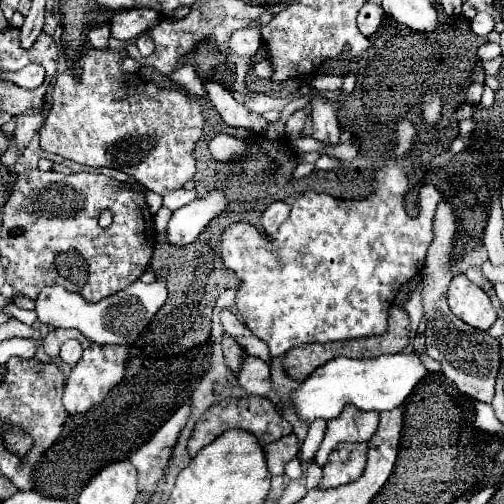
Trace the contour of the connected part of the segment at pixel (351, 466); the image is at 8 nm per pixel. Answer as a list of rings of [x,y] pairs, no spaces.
[[[363,442],[339,444],[331,452],[331,456],[323,468],[323,480],[321,480],[319,488],[335,488],[335,486],[357,480],[365,470],[367,450],[369,450],[367,442],[365,444]]]

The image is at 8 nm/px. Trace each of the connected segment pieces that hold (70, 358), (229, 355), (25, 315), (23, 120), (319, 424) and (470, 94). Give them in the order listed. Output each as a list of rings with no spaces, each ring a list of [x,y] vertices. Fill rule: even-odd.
[[[67,340],[67,342],[61,346],[59,358],[61,358],[65,364],[77,364],[77,362],[81,360],[81,354],[83,354],[83,348],[81,348],[79,340]]]
[[[223,334],[223,342],[221,342],[221,346],[223,346],[223,354],[225,354],[225,362],[227,362],[227,366],[231,368],[231,372],[235,372],[237,370],[237,362],[239,362],[239,354],[241,354],[241,348],[239,348],[239,344],[229,336],[229,334]]]
[[[7,306],[5,312],[13,314],[17,320],[21,320],[21,322],[25,322],[25,324],[29,324],[29,326],[37,320],[37,316],[35,316],[33,310],[21,310],[21,308],[17,308],[17,306]]]
[[[25,112],[21,116],[17,116],[17,128],[13,132],[13,140],[17,150],[25,150],[27,144],[31,142],[35,130],[39,130],[43,124],[43,112],[41,114],[33,114],[33,112]]]
[[[321,419],[315,420],[315,422],[310,425],[306,438],[297,454],[299,459],[302,459],[305,462],[312,461],[311,459],[314,458],[315,453],[323,440],[326,427],[327,421]]]
[[[472,83],[467,89],[466,101],[470,104],[479,104],[483,92],[483,83]]]

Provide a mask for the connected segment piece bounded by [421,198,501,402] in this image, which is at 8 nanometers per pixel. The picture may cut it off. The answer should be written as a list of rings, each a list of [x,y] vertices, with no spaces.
[[[445,198],[439,200],[439,206],[435,210],[435,224],[433,224],[433,242],[427,250],[425,266],[421,272],[423,278],[423,316],[427,320],[425,338],[427,346],[425,352],[441,364],[443,374],[457,384],[459,392],[465,392],[471,398],[477,398],[479,402],[491,402],[495,392],[495,378],[499,370],[499,340],[491,338],[483,330],[475,330],[467,326],[463,320],[459,320],[447,306],[447,288],[453,278],[451,266],[455,256],[455,210],[447,204]]]

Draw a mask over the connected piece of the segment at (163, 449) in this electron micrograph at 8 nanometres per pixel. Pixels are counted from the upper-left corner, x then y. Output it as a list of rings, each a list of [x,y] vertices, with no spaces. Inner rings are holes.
[[[191,402],[187,406],[179,406],[175,414],[171,414],[169,420],[139,448],[131,454],[131,462],[139,472],[139,492],[151,492],[161,478],[163,466],[167,464],[171,456],[171,448],[175,446],[183,426],[187,424],[191,414]]]

